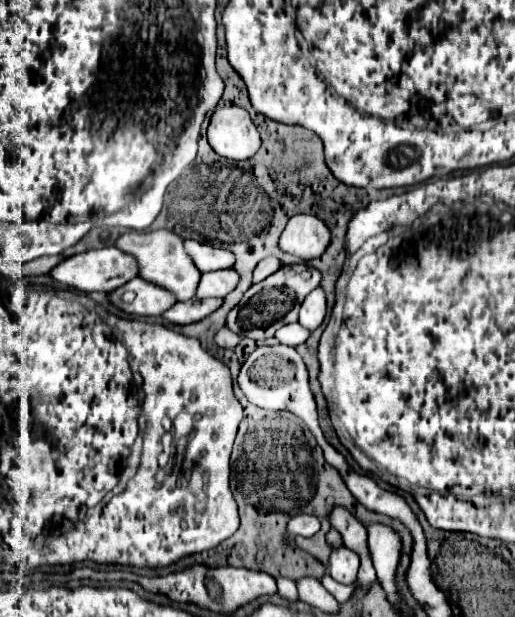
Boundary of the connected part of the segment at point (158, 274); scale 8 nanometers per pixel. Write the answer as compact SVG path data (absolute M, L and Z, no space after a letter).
M170 229L142 231L142 233L140 231L128 231L116 241L116 247L138 259L142 279L148 279L150 283L168 287L168 291L172 291L178 301L188 301L196 295L202 273L200 273L200 269L196 269L192 259L188 259L188 253L184 251L184 237L176 235Z

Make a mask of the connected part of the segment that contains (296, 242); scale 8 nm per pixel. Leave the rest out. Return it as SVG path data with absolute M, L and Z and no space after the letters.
M314 215L292 217L280 237L280 249L284 253L300 257L302 261L320 257L328 245L330 245L330 229L322 219Z

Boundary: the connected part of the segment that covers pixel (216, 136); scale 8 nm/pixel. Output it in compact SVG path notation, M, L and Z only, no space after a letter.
M218 107L208 125L210 147L226 159L250 159L260 147L260 133L248 111L240 107Z

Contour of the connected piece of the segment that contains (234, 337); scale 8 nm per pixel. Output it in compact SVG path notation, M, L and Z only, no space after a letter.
M222 327L218 333L216 333L216 343L220 345L220 347L224 347L224 349L234 349L238 343L240 343L240 335L238 333L234 333L234 331L230 331L228 327Z

